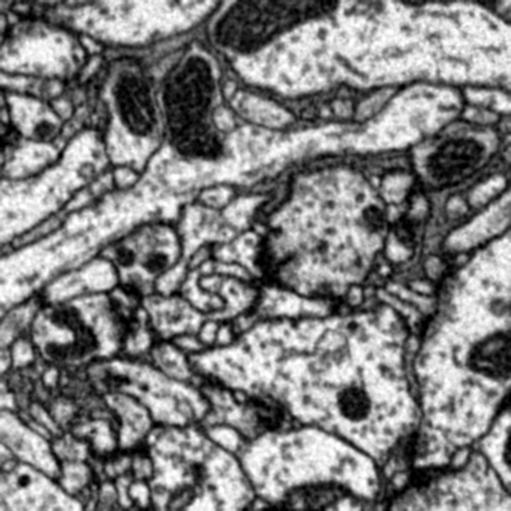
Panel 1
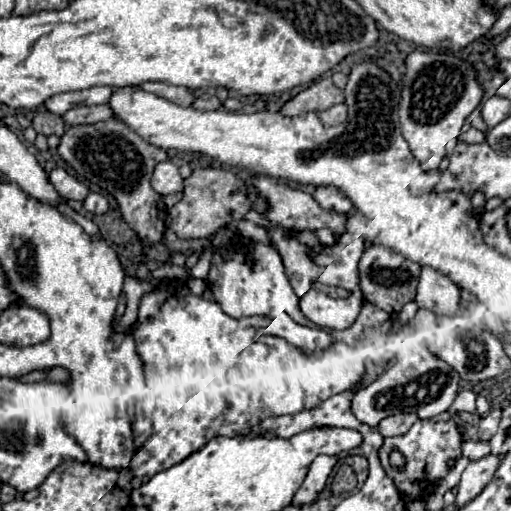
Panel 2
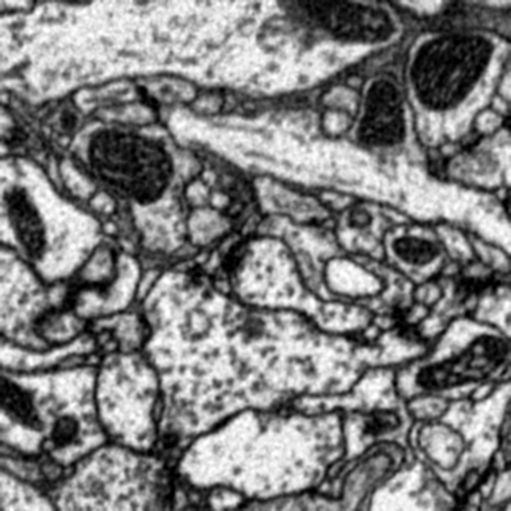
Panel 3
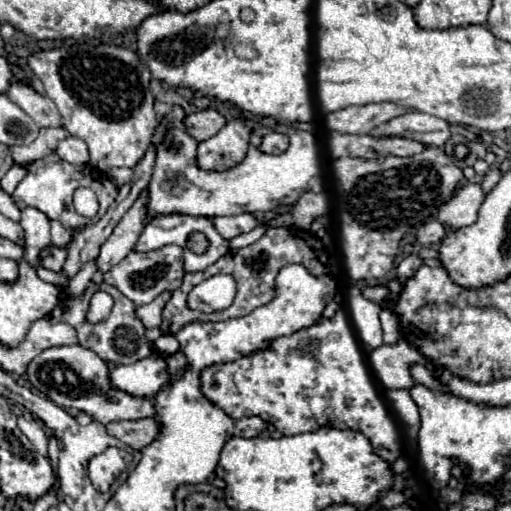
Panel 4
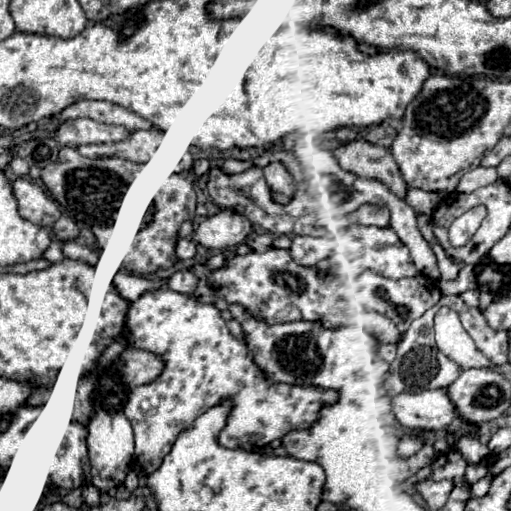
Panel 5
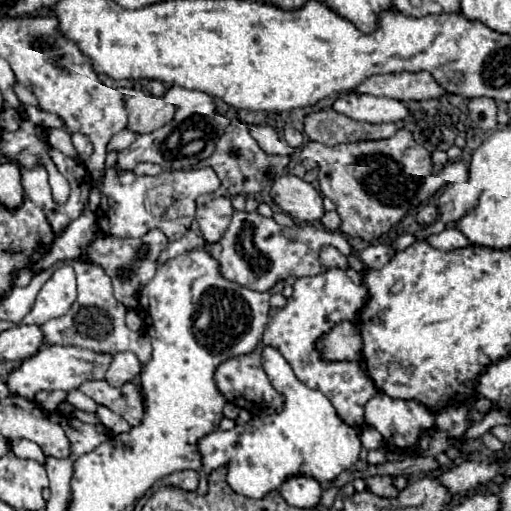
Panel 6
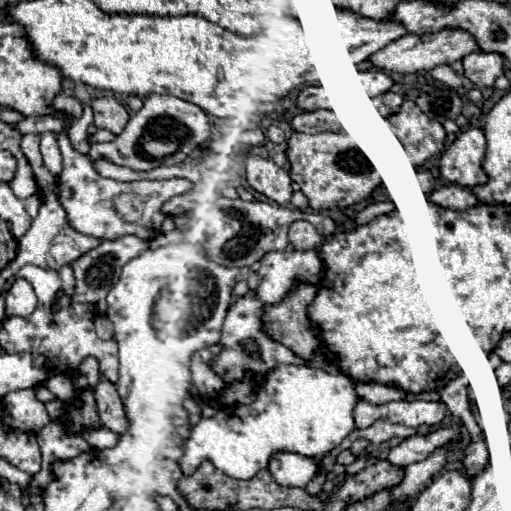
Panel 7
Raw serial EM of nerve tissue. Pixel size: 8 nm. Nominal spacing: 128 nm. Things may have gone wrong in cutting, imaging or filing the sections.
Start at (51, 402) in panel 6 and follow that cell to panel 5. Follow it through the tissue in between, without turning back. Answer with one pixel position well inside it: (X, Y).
(474, 452)

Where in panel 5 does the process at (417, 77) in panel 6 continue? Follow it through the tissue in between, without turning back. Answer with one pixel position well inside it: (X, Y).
(106, 112)

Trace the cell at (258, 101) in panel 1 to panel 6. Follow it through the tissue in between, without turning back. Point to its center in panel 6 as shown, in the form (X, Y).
(148, 112)

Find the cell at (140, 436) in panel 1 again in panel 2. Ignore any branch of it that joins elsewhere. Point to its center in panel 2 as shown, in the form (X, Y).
(396, 426)

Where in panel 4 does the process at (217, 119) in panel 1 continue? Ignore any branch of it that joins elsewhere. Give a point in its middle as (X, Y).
(224, 152)

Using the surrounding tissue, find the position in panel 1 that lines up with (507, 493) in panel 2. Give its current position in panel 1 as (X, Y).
(20, 486)

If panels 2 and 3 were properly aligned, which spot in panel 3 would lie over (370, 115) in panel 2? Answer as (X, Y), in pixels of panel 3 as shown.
(380, 110)

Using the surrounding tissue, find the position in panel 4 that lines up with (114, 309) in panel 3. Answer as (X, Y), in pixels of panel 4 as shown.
(414, 337)

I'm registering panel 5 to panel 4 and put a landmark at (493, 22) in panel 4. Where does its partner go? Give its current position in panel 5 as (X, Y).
(2, 27)

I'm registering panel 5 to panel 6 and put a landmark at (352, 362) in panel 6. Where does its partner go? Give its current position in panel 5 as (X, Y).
(155, 389)

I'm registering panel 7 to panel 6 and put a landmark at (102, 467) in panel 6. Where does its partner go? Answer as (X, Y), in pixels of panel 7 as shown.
(78, 472)

